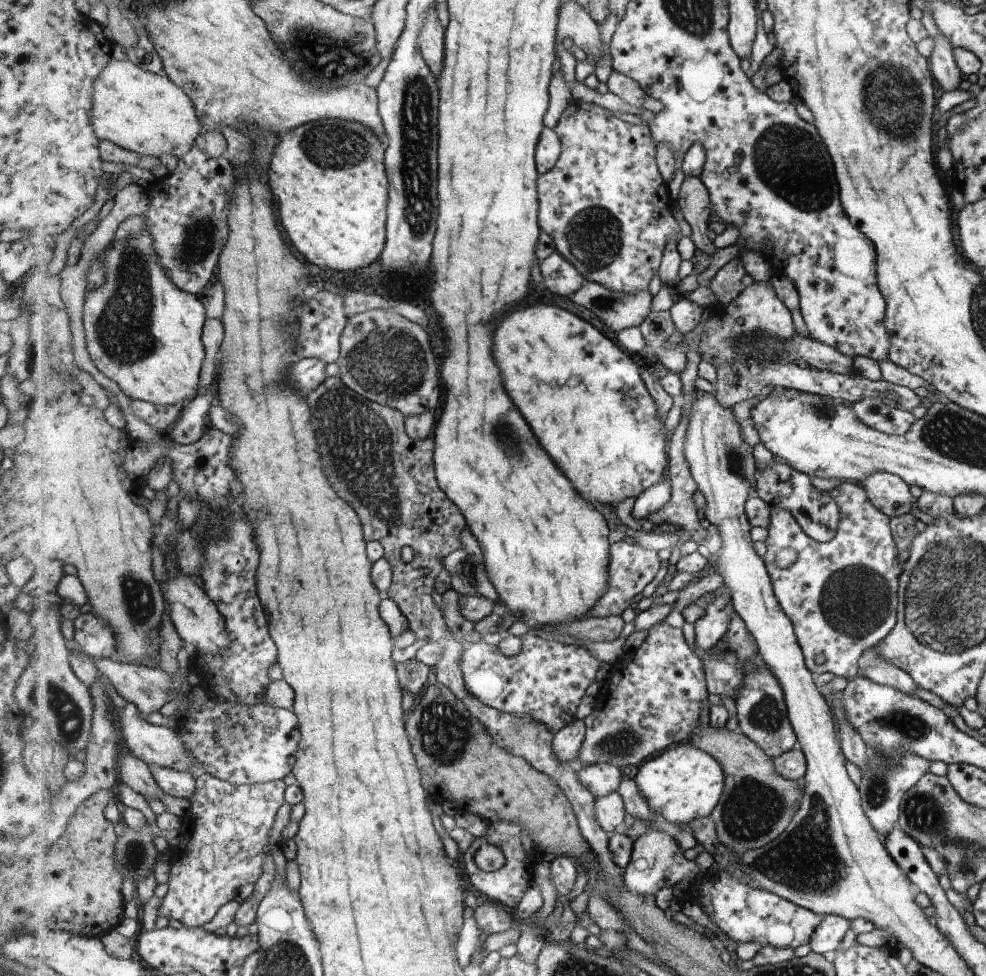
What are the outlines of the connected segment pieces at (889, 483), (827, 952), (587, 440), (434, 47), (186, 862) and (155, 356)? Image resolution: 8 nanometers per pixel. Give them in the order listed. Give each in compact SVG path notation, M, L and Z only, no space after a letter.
M875 472L860 484L865 488L865 492L868 492L873 506L881 509L889 519L908 514L911 501L915 501L909 495L908 484L891 473Z
M825 915L817 926L810 947L812 951L825 956L833 956L837 946L843 942L845 934L852 928L852 923L843 916Z
M546 304L529 306L529 308L523 308L523 310L511 312L501 322L501 328L497 328L495 356L497 356L497 366L501 364L501 370L505 372L505 388L509 388L509 394L513 396L515 404L521 408L521 412L529 420L529 424L533 424L533 430L537 432L537 436L541 436L541 444L545 444L545 448L549 448L549 454L553 456L553 460L557 460L557 464L563 468L563 472L567 474L569 480L572 480L581 496L585 496L589 502L593 502L593 504L600 507L604 504L611 505L623 502L627 498L637 499L645 490L659 484L667 476L669 436L665 435L664 418L659 416L657 404L655 404L651 392L645 386L642 377L642 366L638 364L637 357L627 354L613 340L609 340L607 336L604 337L593 324L589 324L587 320L583 320L583 318L579 318L579 316L567 312L567 310L557 308L557 306Z
M434 5L427 12L425 28L421 30L421 36L419 36L419 45L432 72L439 76L445 68L443 64L445 64L446 29L439 22L437 8Z
M208 773L198 774L197 779L197 790L195 790L195 796L190 800L190 813L187 816L192 817L193 825L191 827L192 835L187 844L186 848L181 852L181 856L179 856L179 860L174 860L175 862L171 864L170 868L170 879L168 880L168 893L166 897L163 899L162 905L158 910L159 916L166 917L167 919L174 919L182 923L183 926L187 926L189 928L201 928L201 926L205 926L207 922L211 922L215 916L217 916L217 912L223 908L224 904L233 901L235 898L235 894L237 894L239 888L241 886L245 886L246 884L254 885L261 874L263 874L263 864L265 864L265 858L270 854L269 853L269 836L271 836L271 828L273 828L273 824L275 824L275 818L277 818L277 812L279 812L279 808L283 806L286 802L286 789L288 787L285 785L282 779L279 781L272 782L263 782L258 784L241 784L241 785L233 785L231 782L223 781L222 779L216 778Z
M143 215L131 216L124 220L116 230L114 239L111 242L111 250L107 250L107 256L105 256L105 268L107 268L107 284L105 288L101 286L97 292L88 292L87 300L84 310L84 329L86 332L86 349L88 355L92 360L92 364L102 374L105 374L110 380L115 380L119 384L119 388L129 396L131 399L138 399L141 401L152 403L155 406L173 406L175 404L187 405L188 402L199 396L199 386L201 389L201 372L204 368L206 360L206 349L204 346L203 332L205 324L208 319L205 318L205 306L201 302L199 296L191 294L191 292L185 292L181 288L177 288L177 285L167 274L165 266L159 262L159 256L153 248L153 238L151 238L151 232L147 230L147 222Z

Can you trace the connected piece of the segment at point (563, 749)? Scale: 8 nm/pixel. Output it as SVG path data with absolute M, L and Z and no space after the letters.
M577 718L572 724L565 726L553 740L553 752L563 764L578 762L581 748L586 738L586 725L584 719Z

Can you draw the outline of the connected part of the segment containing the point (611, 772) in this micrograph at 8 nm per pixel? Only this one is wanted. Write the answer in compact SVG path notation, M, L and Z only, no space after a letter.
M608 763L578 767L579 782L595 797L619 791L623 781L622 770Z

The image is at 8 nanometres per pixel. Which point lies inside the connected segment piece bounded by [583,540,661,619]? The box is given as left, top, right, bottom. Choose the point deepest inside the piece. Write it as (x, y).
(632, 568)

